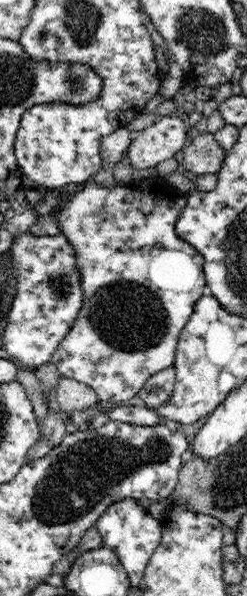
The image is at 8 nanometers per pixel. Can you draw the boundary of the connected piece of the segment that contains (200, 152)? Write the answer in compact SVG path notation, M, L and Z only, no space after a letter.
M192 133L192 141L182 148L182 166L186 171L200 176L207 173L217 174L225 160L225 150L218 145L213 134Z

